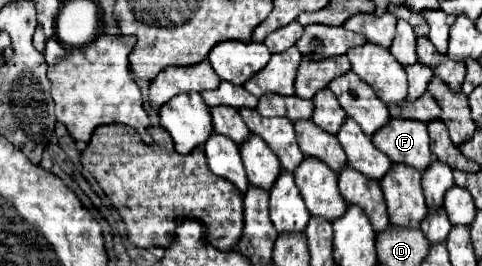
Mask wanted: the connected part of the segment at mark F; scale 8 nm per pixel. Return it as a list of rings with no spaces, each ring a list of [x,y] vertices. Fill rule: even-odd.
[[[392,118],[390,126],[378,130],[372,142],[394,164],[406,164],[420,172],[434,160],[430,154],[428,130],[426,126],[418,126],[418,122],[398,122]]]

